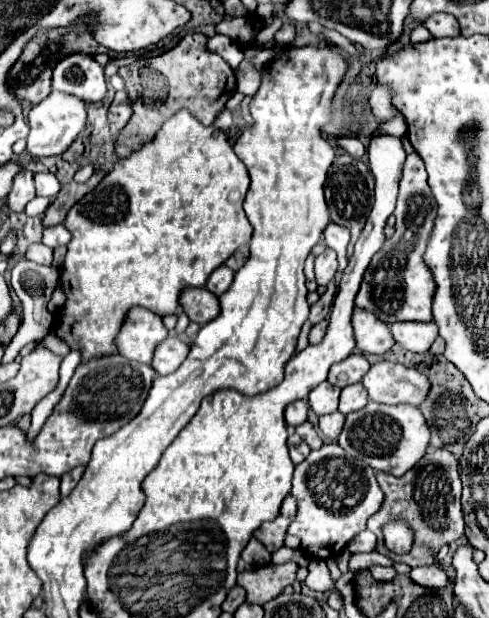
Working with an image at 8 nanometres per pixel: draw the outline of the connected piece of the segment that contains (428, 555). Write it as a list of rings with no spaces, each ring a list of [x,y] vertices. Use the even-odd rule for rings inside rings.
[[[430,447],[426,455],[402,477],[378,471],[378,483],[384,491],[384,503],[376,515],[367,522],[367,529],[377,536],[375,552],[386,555],[395,563],[406,563],[410,567],[432,565],[442,545],[454,543],[464,535],[464,515],[460,509],[460,475],[458,461],[446,447]],[[392,519],[406,519],[416,531],[412,551],[408,555],[397,555],[387,549],[382,535],[382,525]]]

